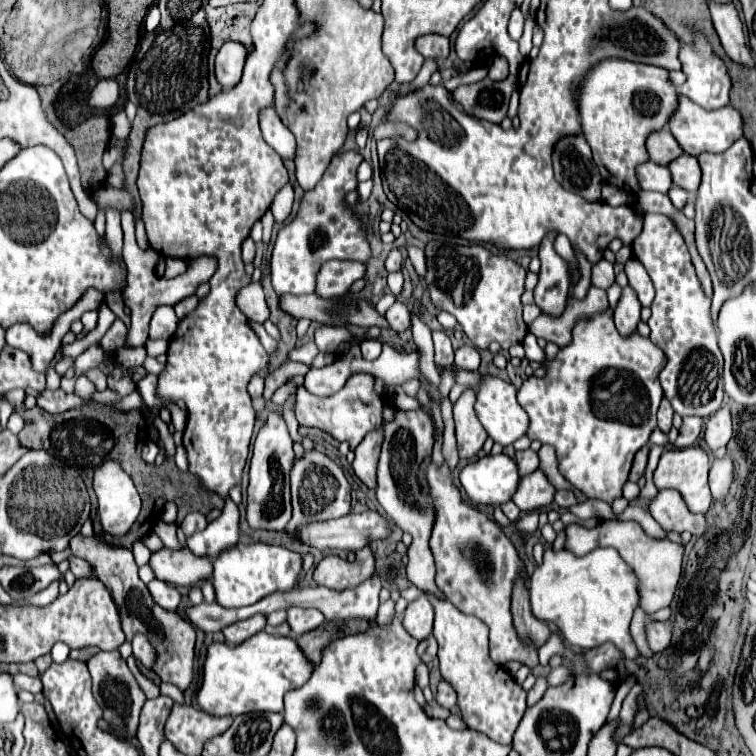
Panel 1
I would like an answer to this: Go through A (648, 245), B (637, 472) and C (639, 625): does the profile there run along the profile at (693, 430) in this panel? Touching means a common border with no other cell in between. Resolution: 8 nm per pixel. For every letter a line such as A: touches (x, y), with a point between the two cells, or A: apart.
A: touches (695, 415)
B: apart
C: apart

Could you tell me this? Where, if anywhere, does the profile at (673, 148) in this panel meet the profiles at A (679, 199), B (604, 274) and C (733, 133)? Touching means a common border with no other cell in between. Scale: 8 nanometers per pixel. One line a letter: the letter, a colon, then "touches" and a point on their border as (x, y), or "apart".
A: apart
B: apart
C: touches (675, 139)

